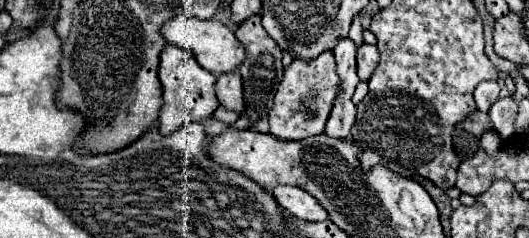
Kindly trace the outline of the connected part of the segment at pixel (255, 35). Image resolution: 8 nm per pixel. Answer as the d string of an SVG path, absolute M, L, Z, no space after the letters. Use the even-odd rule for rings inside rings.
M253 16L247 18L245 22L241 22L235 30L235 36L239 38L239 42L243 44L243 48L247 50L247 58L245 62L241 62L241 66L237 68L237 72L243 78L243 98L245 98L245 110L243 116L249 118L249 130L255 130L257 122L269 114L271 106L273 106L273 98L275 98L275 90L283 78L283 66L281 66L281 48L275 44L275 40L263 30L261 26L261 18Z

